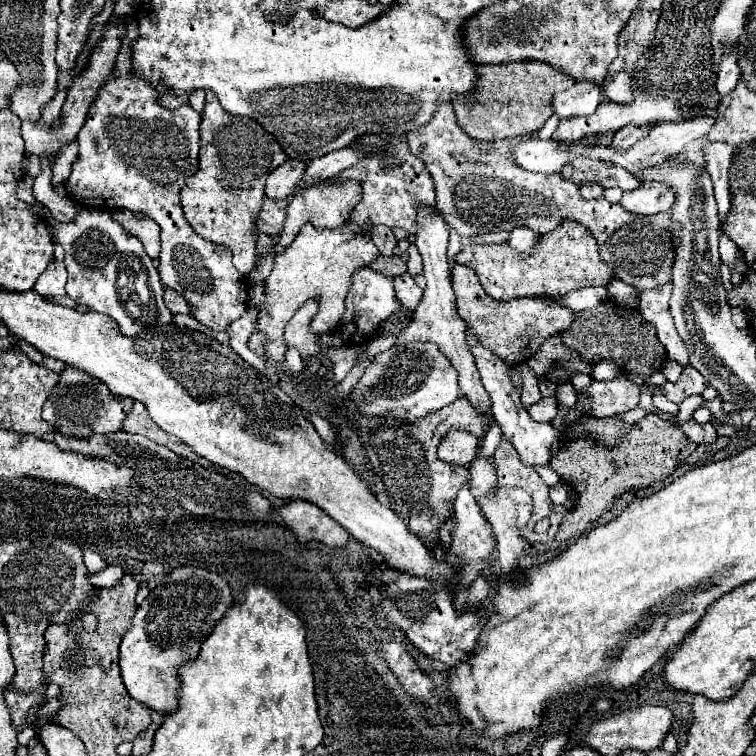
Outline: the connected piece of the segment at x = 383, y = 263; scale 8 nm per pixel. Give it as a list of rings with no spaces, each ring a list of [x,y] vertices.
[[[378,257],[378,261],[374,261],[374,265],[370,267],[378,269],[380,273],[388,273],[392,277],[402,275],[406,271],[406,263],[400,257]]]

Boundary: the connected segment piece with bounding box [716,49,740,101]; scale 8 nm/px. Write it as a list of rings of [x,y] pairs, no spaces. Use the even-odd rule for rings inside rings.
[[[728,49],[724,59],[722,59],[722,65],[720,65],[720,75],[718,75],[718,81],[716,81],[716,91],[720,95],[720,101],[734,89],[734,85],[738,83],[740,79],[740,67],[736,63],[736,59],[732,57],[732,51]]]

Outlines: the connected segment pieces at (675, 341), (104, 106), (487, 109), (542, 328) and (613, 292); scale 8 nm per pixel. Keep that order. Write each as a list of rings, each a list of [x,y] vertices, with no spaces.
[[[664,283],[656,289],[646,289],[640,293],[640,313],[646,321],[650,321],[656,327],[660,343],[666,347],[666,353],[670,359],[680,363],[682,367],[688,365],[688,349],[682,343],[682,339],[676,333],[673,317],[668,309],[672,283]]]
[[[110,71],[76,137],[78,159],[64,187],[82,207],[128,209],[134,215],[154,219],[162,229],[158,265],[162,283],[182,293],[194,305],[192,317],[212,331],[224,331],[248,311],[248,285],[244,275],[232,265],[230,249],[202,239],[182,213],[180,189],[198,169],[198,127],[202,117],[190,103],[174,111],[162,107],[160,97],[166,91],[164,83],[154,87],[136,73],[116,77]]]
[[[520,61],[510,65],[478,65],[478,105],[466,109],[462,101],[454,101],[460,127],[478,141],[514,139],[540,131],[546,119],[552,115],[550,103],[556,91],[570,89],[574,81],[562,77],[552,65],[538,61]]]
[[[466,265],[454,267],[452,281],[458,313],[466,321],[468,331],[476,335],[480,345],[492,349],[508,367],[526,363],[548,337],[570,329],[576,319],[570,307],[562,307],[546,297],[518,297],[512,301],[496,301],[484,293],[478,275]]]
[[[614,279],[610,285],[608,285],[608,291],[610,291],[610,297],[614,299],[615,303],[621,303],[626,298],[638,299],[639,291],[618,279]]]

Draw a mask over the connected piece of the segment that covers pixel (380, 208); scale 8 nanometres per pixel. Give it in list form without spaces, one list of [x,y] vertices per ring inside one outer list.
[[[362,135],[360,145],[378,145],[382,151],[374,153],[368,159],[358,161],[354,167],[342,171],[342,179],[356,179],[362,183],[362,201],[350,213],[350,219],[356,221],[362,231],[370,231],[376,225],[402,227],[408,233],[414,233],[414,213],[418,205],[434,205],[434,181],[426,171],[424,163],[410,153],[408,143],[392,135]]]

